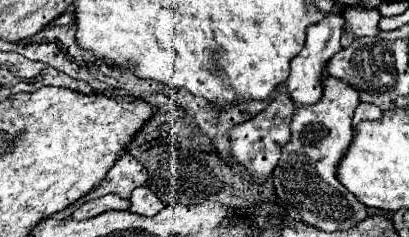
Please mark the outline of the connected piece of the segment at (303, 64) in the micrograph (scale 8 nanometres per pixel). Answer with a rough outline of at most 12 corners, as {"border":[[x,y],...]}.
{"border":[[344,18],[306,30],[290,64],[288,96],[298,106],[322,100],[326,62],[340,50]]}

